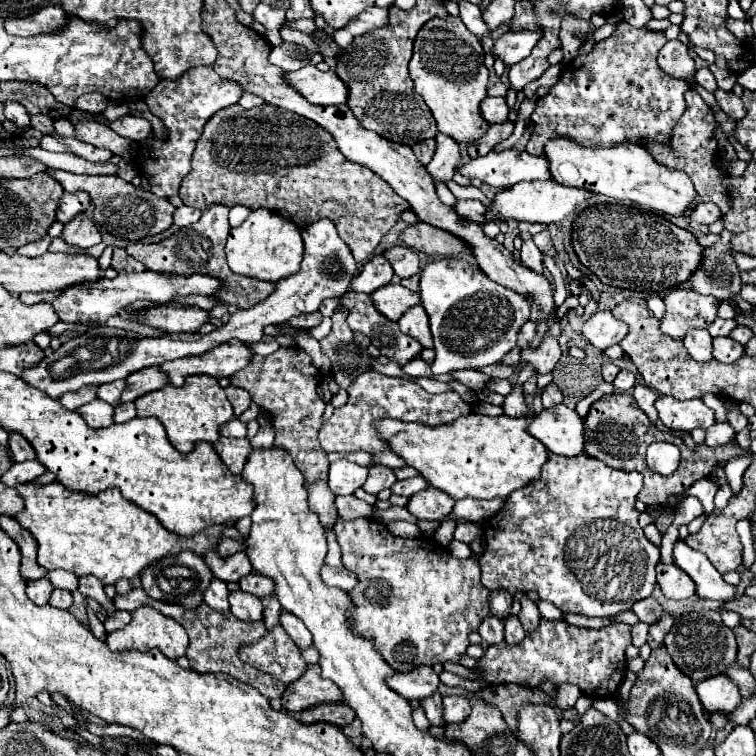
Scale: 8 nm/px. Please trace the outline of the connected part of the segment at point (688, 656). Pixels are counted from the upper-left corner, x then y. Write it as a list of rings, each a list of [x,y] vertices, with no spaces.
[[[717,610],[707,612],[689,612],[675,618],[673,628],[665,636],[665,648],[671,654],[675,666],[687,674],[693,682],[707,680],[717,674],[725,674],[725,670],[737,658],[737,642],[733,630],[721,622]]]

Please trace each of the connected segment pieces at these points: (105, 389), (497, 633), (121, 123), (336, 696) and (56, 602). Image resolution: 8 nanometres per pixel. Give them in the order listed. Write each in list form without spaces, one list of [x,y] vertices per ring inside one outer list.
[[[117,380],[113,384],[101,384],[97,396],[105,402],[109,402],[111,406],[121,404],[121,392],[125,390],[125,380]]]
[[[495,616],[485,618],[481,622],[481,626],[479,626],[477,632],[481,634],[481,638],[487,644],[499,644],[499,642],[503,642],[503,622],[499,618],[495,618]]]
[[[127,114],[127,116],[123,116],[123,118],[115,120],[115,122],[111,122],[109,126],[111,126],[115,132],[119,132],[123,138],[133,140],[133,142],[143,142],[143,140],[147,140],[149,134],[151,134],[151,124],[149,124],[149,120],[145,120],[145,118],[141,118],[141,116],[131,116],[131,114]]]
[[[309,664],[303,676],[291,684],[281,696],[283,708],[287,712],[301,712],[321,702],[341,702],[341,690],[333,680],[321,676],[321,668],[317,664]]]
[[[55,588],[51,592],[51,598],[49,598],[49,604],[51,606],[55,606],[55,608],[69,608],[71,602],[73,602],[73,598],[71,598],[71,592],[69,590],[57,590]]]

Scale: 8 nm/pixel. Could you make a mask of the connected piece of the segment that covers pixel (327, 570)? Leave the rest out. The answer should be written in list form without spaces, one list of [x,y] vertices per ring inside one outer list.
[[[325,528],[329,552],[327,552],[325,564],[321,568],[321,578],[327,586],[337,586],[341,590],[353,590],[357,586],[357,576],[341,564],[341,550],[339,550],[337,542],[333,540],[333,534],[335,534],[333,530]]]

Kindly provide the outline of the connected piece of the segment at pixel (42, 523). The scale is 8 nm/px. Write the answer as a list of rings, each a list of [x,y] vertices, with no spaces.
[[[59,482],[35,488],[33,484],[19,484],[19,494],[25,500],[25,510],[15,516],[19,524],[33,534],[39,544],[37,562],[47,570],[63,568],[77,578],[93,574],[103,584],[117,584],[123,576],[139,578],[153,562],[177,556],[185,550],[207,554],[221,542],[223,525],[213,525],[197,536],[179,536],[163,528],[153,514],[141,510],[137,504],[125,500],[117,488],[99,494],[73,492]]]

